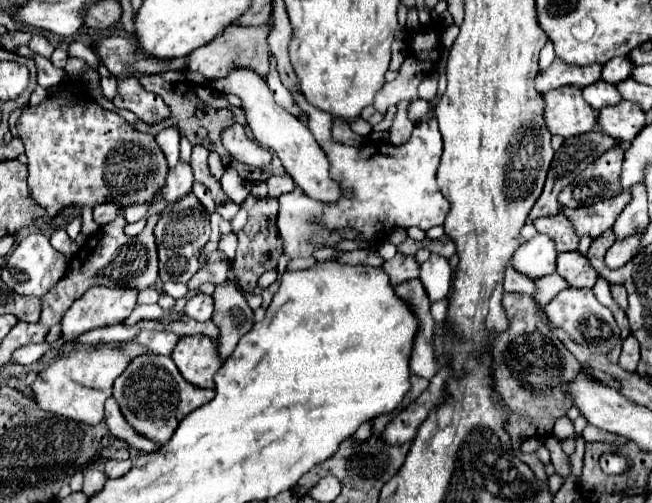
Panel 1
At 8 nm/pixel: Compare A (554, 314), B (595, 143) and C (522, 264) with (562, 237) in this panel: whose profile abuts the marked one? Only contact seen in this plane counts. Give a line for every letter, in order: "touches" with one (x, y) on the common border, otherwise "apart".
A: apart
B: touches (547, 215)
C: touches (551, 238)

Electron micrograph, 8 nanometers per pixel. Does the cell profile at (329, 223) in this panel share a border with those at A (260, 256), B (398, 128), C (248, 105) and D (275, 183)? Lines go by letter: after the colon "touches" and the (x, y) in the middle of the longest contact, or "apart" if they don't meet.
A: touches (276, 226)
B: touches (404, 142)
C: touches (325, 156)
D: touches (287, 192)

